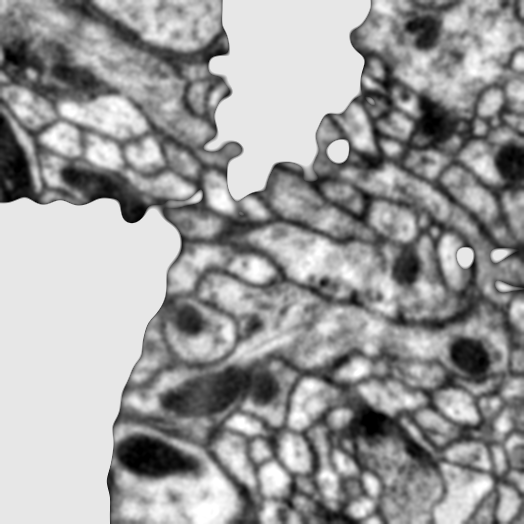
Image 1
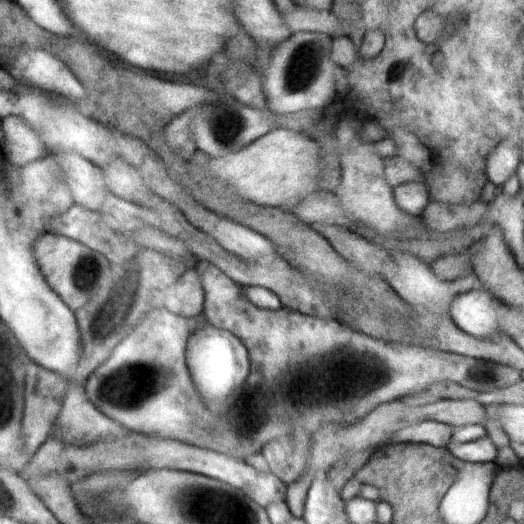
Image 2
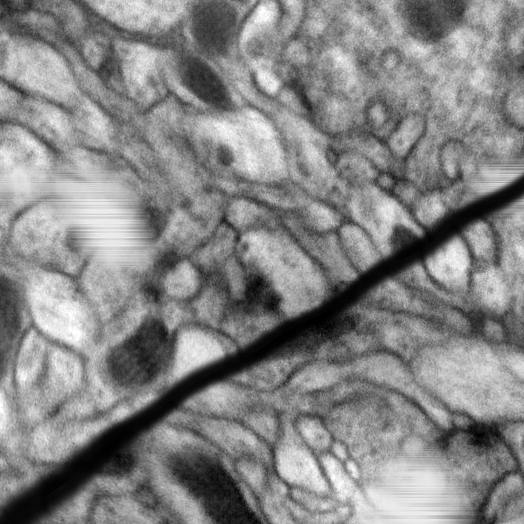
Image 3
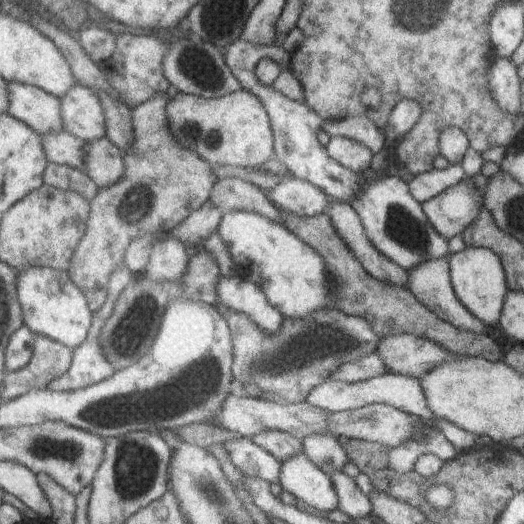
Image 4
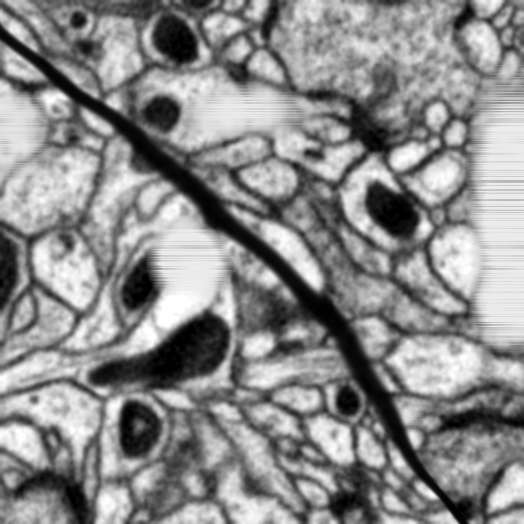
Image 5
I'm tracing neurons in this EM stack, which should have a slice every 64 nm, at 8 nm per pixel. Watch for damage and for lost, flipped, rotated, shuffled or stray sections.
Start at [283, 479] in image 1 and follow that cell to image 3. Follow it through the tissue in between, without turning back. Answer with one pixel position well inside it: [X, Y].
[272, 505]

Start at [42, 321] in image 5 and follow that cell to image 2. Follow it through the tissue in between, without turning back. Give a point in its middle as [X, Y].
[77, 422]

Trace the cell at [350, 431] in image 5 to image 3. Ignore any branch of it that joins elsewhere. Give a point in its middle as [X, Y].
[295, 463]

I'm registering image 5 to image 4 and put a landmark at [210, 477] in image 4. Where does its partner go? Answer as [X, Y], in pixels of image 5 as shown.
[217, 437]

